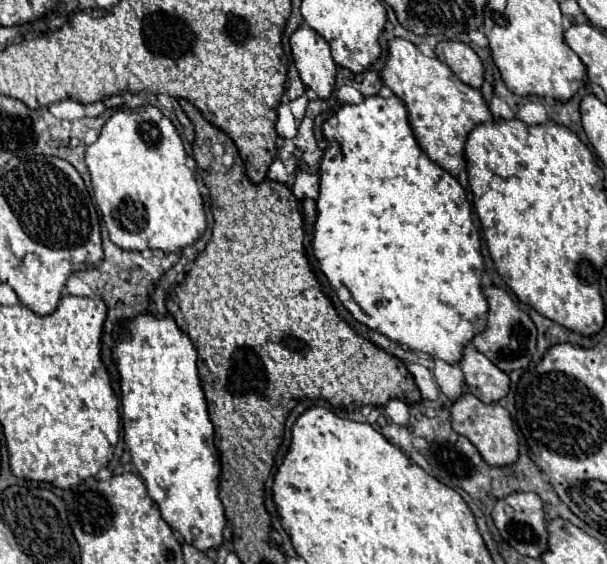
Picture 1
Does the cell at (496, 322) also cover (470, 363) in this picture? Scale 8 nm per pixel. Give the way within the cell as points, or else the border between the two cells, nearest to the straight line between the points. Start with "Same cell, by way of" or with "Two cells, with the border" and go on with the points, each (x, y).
Two cells, with the border (470, 343), (501, 371), (509, 374)

